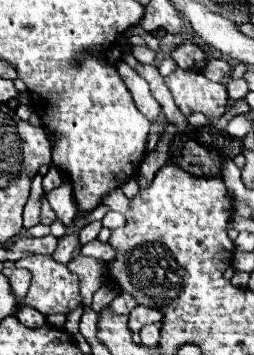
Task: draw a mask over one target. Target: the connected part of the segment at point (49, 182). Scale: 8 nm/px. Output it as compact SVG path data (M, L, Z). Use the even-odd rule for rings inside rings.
M49 167L47 175L43 177L43 189L45 189L45 193L57 189L61 183L63 183L63 173L59 169L55 169L55 167Z

